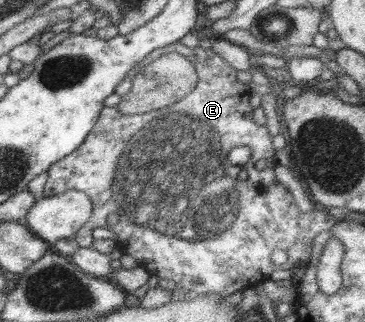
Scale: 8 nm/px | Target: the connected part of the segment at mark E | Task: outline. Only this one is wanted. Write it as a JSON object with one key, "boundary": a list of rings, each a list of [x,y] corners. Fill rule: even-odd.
{"boundary":[[[180,42],[171,43],[166,47],[168,52],[172,51],[183,55],[188,61],[192,62],[197,75],[197,84],[188,92],[182,99],[175,101],[172,105],[154,109],[146,113],[136,115],[122,115],[117,106],[104,106],[99,111],[98,119],[90,128],[90,132],[86,135],[85,141],[82,141],[72,153],[66,155],[63,159],[56,161],[50,168],[47,169],[48,178],[44,185],[44,196],[54,196],[60,193],[65,193],[68,190],[76,190],[84,193],[92,203],[92,212],[86,224],[84,224],[73,235],[72,238],[80,248],[88,248],[93,242],[90,232],[95,227],[106,227],[116,234],[118,238],[116,243],[122,253],[131,255],[138,265],[150,275],[158,279],[164,279],[174,282],[175,286],[180,287],[184,291],[184,298],[190,299],[197,295],[209,296],[216,294],[222,297],[234,293],[234,291],[245,288],[255,287],[259,279],[267,279],[270,274],[276,269],[279,271],[288,272],[299,263],[307,263],[311,256],[311,245],[313,239],[320,232],[328,231],[331,227],[337,224],[334,219],[323,208],[317,206],[312,211],[302,213],[294,203],[292,195],[286,187],[278,183],[274,176],[274,168],[277,165],[275,150],[271,145],[271,137],[264,124],[257,125],[252,122],[252,108],[248,106],[248,98],[251,95],[249,86],[240,84],[235,78],[236,69],[230,67],[219,55],[214,53],[210,46],[206,49],[200,46],[189,48]],[[236,145],[248,145],[252,149],[250,160],[242,166],[232,166],[228,164],[228,153],[232,147]],[[274,249],[282,249],[287,255],[287,260],[279,265],[273,264],[270,260],[270,253]]]}

